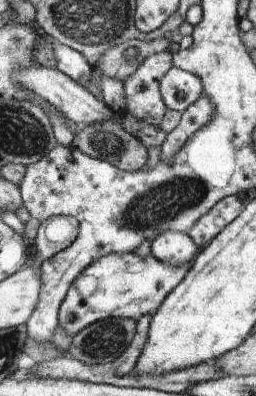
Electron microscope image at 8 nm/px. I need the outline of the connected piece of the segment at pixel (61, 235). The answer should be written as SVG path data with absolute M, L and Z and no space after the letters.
M58 215L42 222L36 239L32 241L34 252L40 259L50 260L60 251L72 246L79 237L79 220Z

